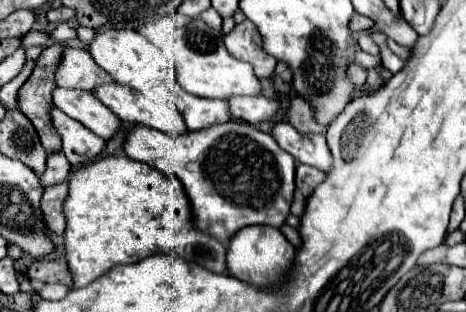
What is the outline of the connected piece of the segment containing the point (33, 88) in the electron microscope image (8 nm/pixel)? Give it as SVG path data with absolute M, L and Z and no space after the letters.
M61 45L47 47L35 61L35 69L31 77L25 81L25 85L19 91L19 109L29 117L29 121L35 125L39 139L47 153L59 153L61 151L61 139L57 131L53 131L53 123L49 119L49 105L51 105L51 91L55 87L55 67L59 63L59 57L63 53Z

